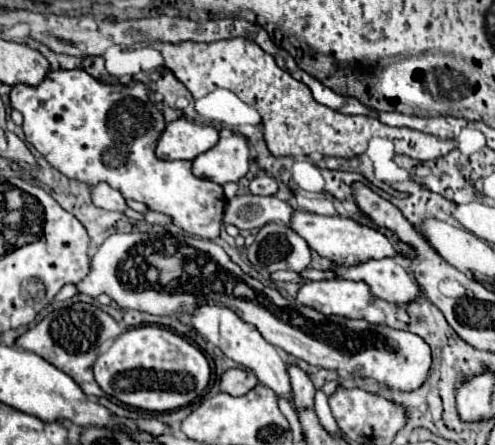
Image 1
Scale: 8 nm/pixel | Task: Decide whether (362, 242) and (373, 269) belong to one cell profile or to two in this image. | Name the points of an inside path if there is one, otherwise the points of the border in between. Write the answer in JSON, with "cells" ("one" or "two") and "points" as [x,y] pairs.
{"cells":"two","points":[[333,265],[352,267],[359,266],[360,264],[368,262],[368,260],[371,259],[381,260],[382,258],[393,257]]}

